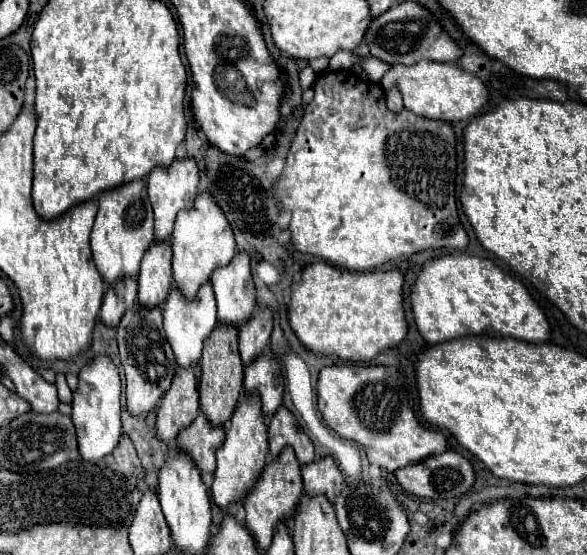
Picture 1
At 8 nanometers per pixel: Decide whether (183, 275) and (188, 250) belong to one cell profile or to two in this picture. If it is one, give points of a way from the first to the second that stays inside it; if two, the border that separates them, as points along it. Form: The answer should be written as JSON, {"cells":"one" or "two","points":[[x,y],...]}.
{"cells":"one","points":[[186,263]]}

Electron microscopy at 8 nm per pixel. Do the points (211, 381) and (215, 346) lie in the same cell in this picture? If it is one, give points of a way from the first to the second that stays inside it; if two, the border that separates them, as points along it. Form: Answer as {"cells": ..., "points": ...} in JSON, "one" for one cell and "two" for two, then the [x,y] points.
{"cells":"one","points":[[207,364]]}

